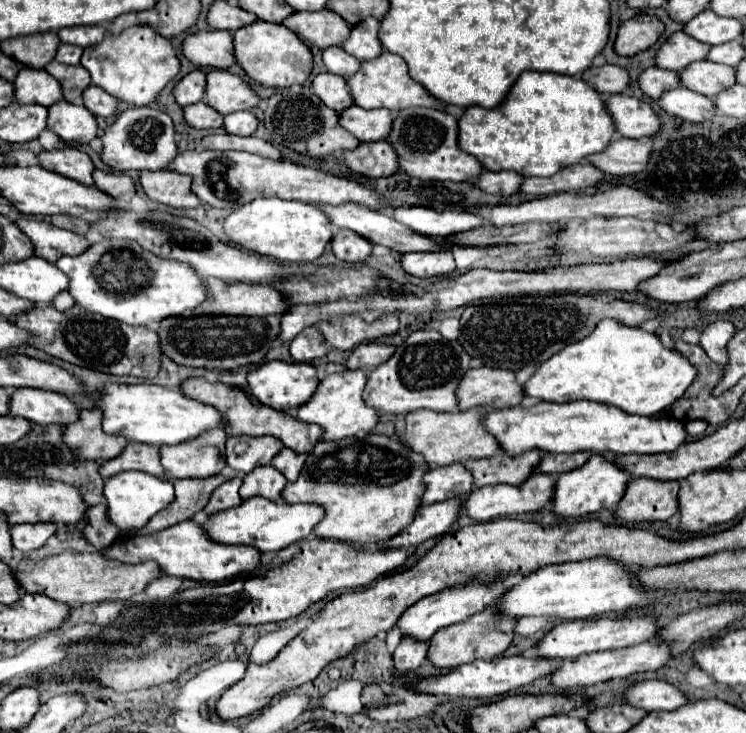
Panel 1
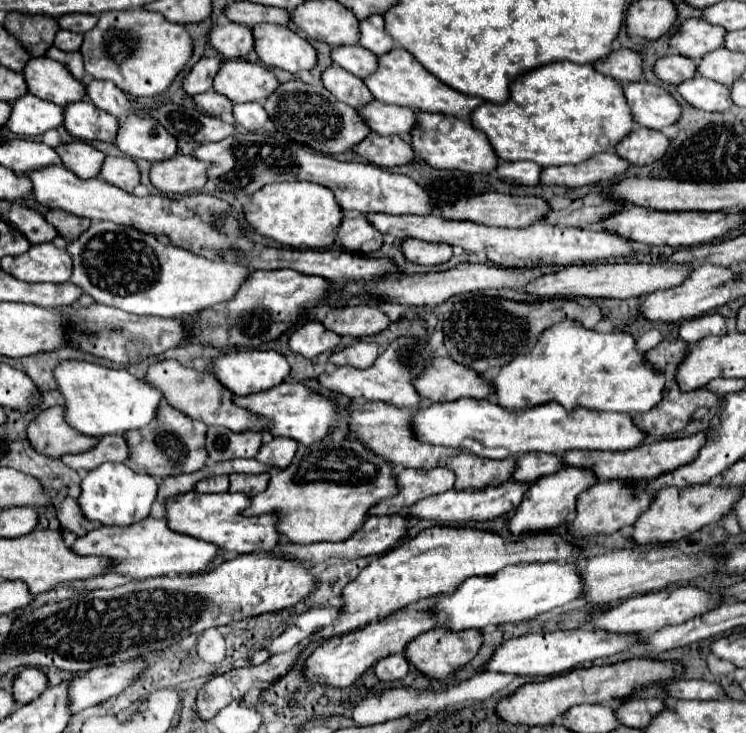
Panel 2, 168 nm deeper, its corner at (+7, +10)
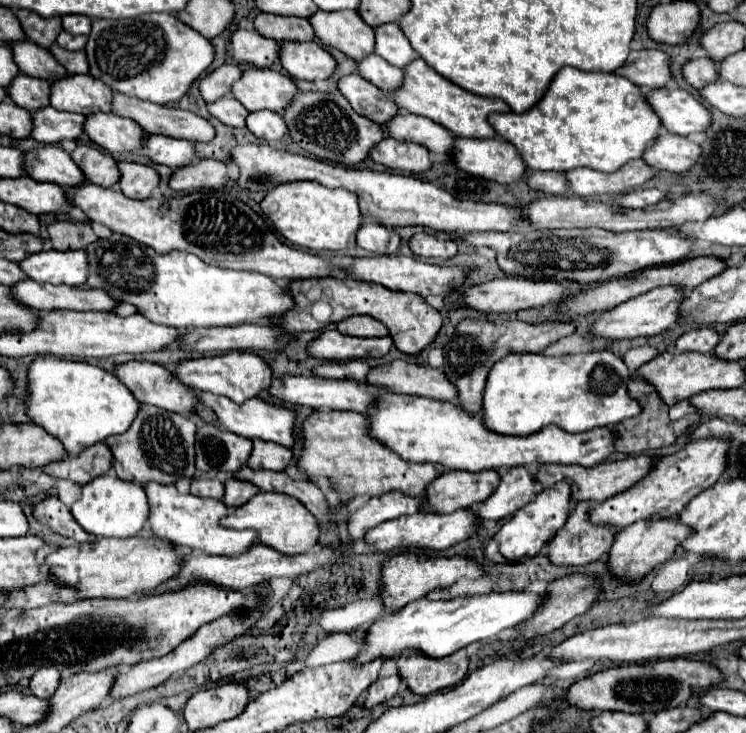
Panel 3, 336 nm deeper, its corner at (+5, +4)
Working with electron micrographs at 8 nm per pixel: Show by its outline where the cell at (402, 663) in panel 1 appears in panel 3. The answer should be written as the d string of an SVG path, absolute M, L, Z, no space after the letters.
M394 674L394 676L386 676L386 678L378 678L366 692L364 696L364 708L372 708L384 700L390 700L396 692L398 692L398 686L400 686L400 676Z

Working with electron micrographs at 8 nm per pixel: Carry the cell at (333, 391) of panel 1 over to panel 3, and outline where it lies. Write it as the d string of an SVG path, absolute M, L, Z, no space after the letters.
M198 390L198 398L202 400L204 406L210 406L216 412L218 424L224 430L230 430L230 432L244 436L244 438L250 438L250 440L260 438L260 440L276 442L276 444L282 444L282 446L288 446L288 448L292 448L294 442L296 442L296 416L298 414L296 414L294 408L276 406L276 404L270 404L262 398L250 398L248 402L236 404L230 398L216 396L216 394L210 394L210 392L200 392L200 390Z

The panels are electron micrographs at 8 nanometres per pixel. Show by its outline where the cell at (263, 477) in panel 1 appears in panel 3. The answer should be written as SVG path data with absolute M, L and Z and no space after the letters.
M228 478L226 480L226 494L224 494L224 504L230 508L238 508L242 504L246 504L250 498L254 498L260 490L258 486L250 484L250 482L242 482L242 480L234 480Z

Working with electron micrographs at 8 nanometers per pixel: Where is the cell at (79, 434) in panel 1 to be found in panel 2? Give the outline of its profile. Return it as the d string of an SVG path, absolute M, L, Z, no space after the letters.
M62 406L38 412L38 416L28 424L26 436L36 452L44 452L52 458L64 454L80 454L98 442L68 428Z

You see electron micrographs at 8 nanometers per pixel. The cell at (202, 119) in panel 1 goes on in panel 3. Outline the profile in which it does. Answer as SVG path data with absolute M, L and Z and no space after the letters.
M222 96L216 102L208 104L208 112L214 118L218 118L220 122L224 122L228 126L236 126L236 128L244 126L244 120L246 120L246 114L248 114L246 108L242 108L242 110L240 108L242 108L242 104L232 96Z

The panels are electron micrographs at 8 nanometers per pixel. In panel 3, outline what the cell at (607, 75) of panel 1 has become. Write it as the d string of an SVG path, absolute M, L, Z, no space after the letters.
M636 50L628 54L626 62L614 74L628 78L642 90L662 88L670 80L668 56L660 50Z

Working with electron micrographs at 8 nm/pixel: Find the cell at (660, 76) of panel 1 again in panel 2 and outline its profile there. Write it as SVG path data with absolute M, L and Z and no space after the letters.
M670 54L656 62L654 72L660 80L668 84L682 84L684 80L690 80L696 76L696 62L680 54Z

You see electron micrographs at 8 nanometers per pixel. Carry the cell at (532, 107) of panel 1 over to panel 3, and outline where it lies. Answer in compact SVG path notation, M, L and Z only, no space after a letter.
M562 68L536 106L522 114L490 114L496 134L514 144L528 170L570 172L588 168L612 174L632 158L640 158L658 136L660 120L646 106L644 92L630 80L608 72Z

